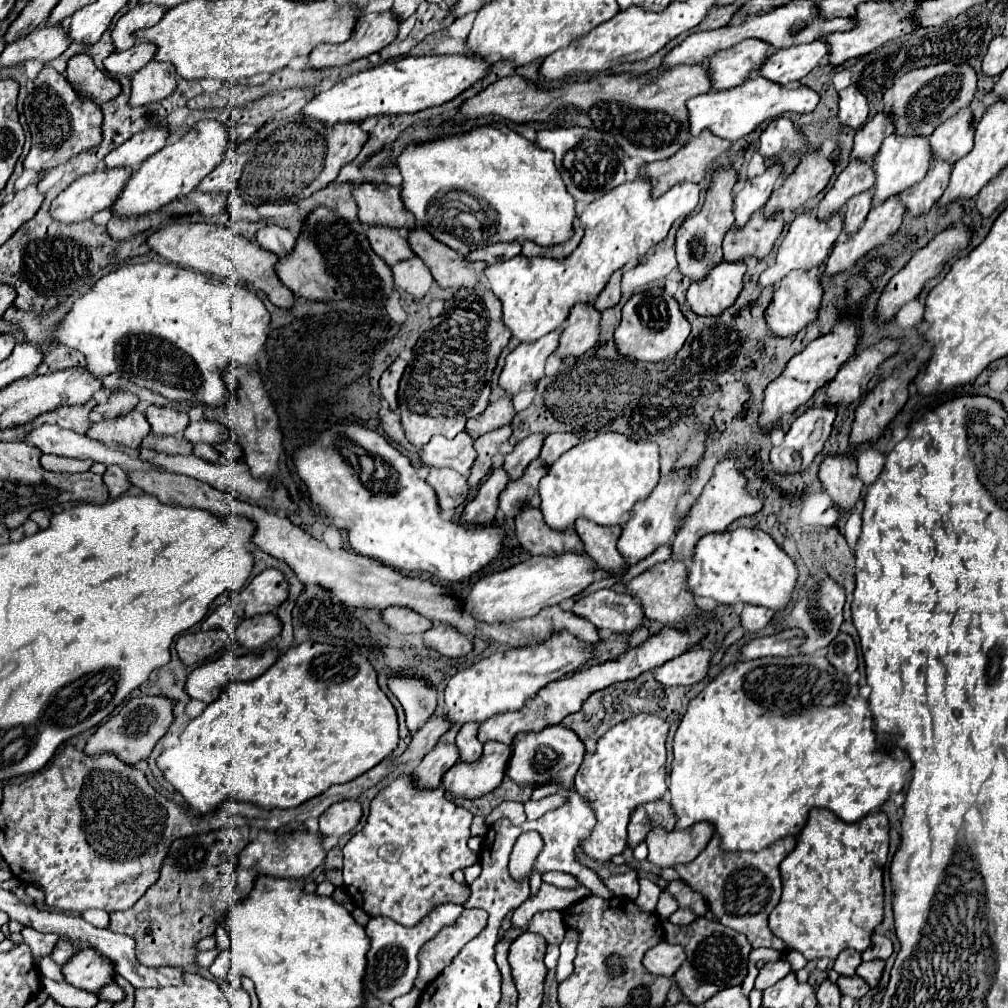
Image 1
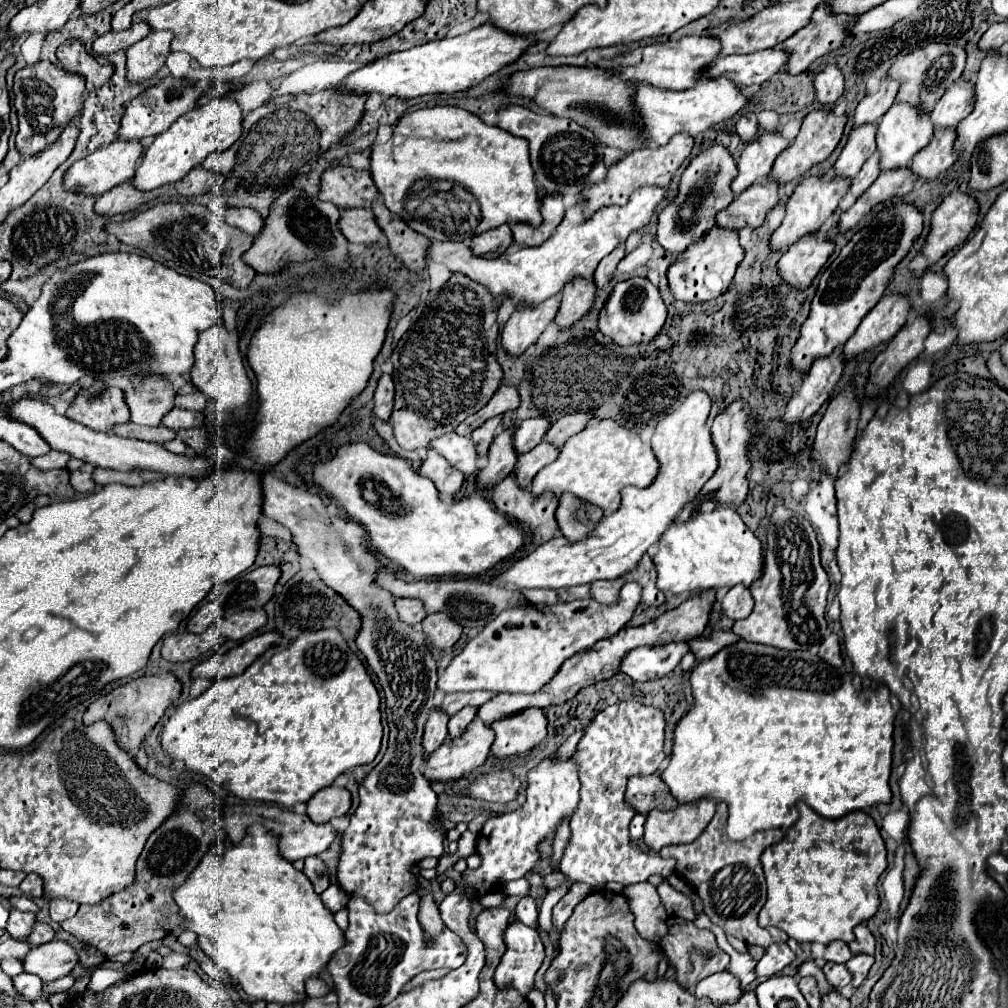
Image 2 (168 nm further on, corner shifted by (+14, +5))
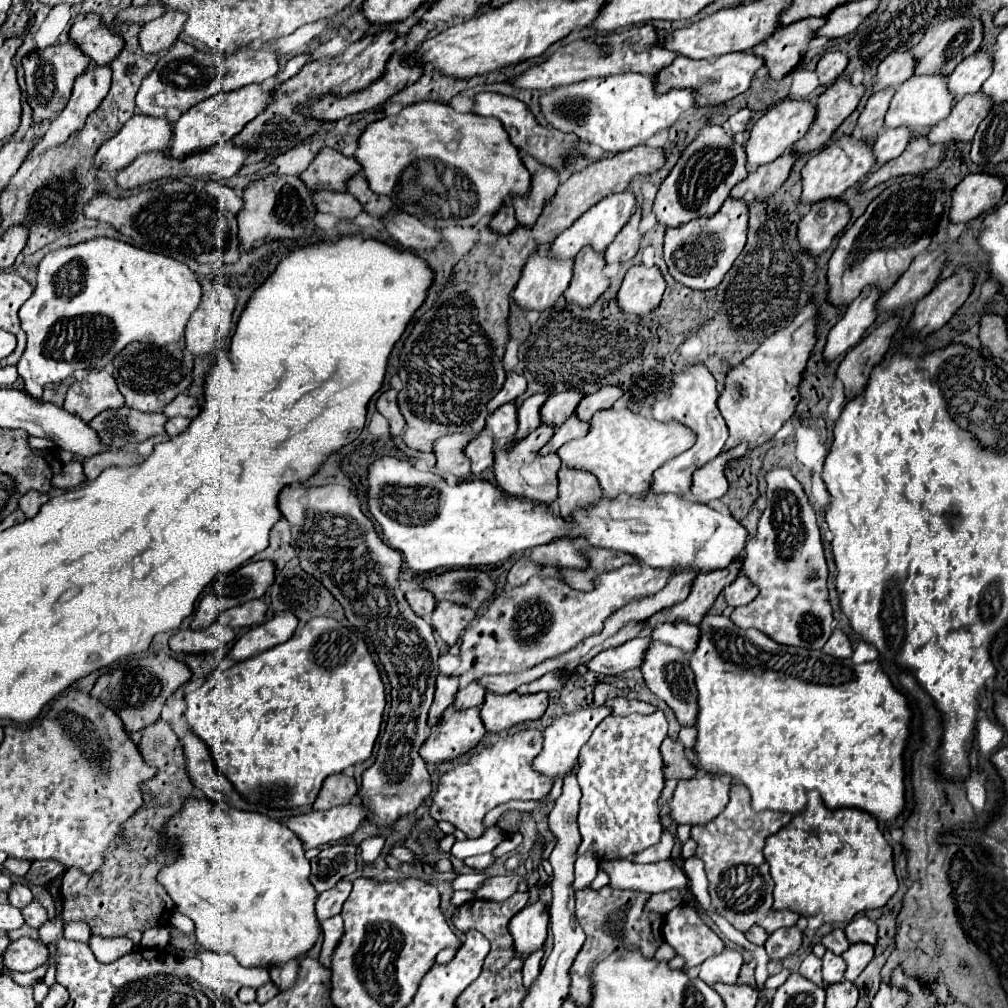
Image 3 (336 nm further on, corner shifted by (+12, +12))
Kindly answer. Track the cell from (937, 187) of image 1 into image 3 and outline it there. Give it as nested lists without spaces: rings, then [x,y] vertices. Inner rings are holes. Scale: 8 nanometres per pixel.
[[[982,94],[978,96],[966,96],[966,100],[958,100],[952,106],[952,112],[946,120],[942,120],[938,126],[934,126],[928,132],[930,144],[950,144],[950,142],[972,142],[980,122],[986,118],[990,108],[986,108],[986,100],[982,100]]]

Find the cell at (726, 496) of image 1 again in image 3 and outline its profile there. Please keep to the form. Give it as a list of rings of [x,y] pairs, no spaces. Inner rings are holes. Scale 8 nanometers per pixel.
[[[810,302],[790,326],[776,336],[770,336],[750,358],[738,364],[726,376],[726,386],[720,392],[718,408],[728,424],[730,436],[726,440],[724,450],[732,450],[738,444],[750,444],[750,450],[756,448],[758,438],[766,436],[768,440],[792,418],[798,396],[798,384],[806,360],[814,348],[814,332],[816,332],[816,308]]]

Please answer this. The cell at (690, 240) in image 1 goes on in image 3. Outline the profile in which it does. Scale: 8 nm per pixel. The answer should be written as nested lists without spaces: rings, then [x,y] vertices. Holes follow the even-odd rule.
[[[704,126],[694,142],[682,152],[680,160],[662,182],[656,200],[654,200],[654,214],[658,224],[682,226],[696,218],[714,216],[722,202],[728,198],[732,186],[746,178],[746,154],[740,144],[736,144],[722,126]]]

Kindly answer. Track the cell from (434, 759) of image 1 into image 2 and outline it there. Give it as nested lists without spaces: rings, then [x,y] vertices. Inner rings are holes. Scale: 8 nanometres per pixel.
[[[432,709],[430,713],[430,719],[426,721],[426,731],[424,731],[424,739],[422,739],[422,745],[424,745],[424,751],[426,755],[430,755],[434,749],[438,749],[444,739],[448,737],[448,715],[442,715],[442,711],[436,711]]]

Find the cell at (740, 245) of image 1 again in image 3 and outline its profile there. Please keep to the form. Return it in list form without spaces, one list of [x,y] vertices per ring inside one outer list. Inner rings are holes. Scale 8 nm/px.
[[[786,150],[780,158],[776,158],[774,162],[760,166],[758,170],[750,172],[748,178],[742,184],[736,184],[730,192],[732,198],[744,198],[748,190],[752,190],[754,198],[758,202],[768,200],[788,178],[788,172],[792,168],[792,164],[796,162],[796,154],[792,154],[792,150]]]

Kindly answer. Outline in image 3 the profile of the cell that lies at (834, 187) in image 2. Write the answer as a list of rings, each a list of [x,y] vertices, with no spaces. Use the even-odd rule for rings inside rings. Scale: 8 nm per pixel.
[[[844,136],[824,148],[820,154],[812,156],[802,168],[802,204],[816,204],[826,198],[840,198],[844,190],[854,186],[864,178],[870,168],[874,168],[874,156],[870,156],[870,144],[858,140],[856,136]]]

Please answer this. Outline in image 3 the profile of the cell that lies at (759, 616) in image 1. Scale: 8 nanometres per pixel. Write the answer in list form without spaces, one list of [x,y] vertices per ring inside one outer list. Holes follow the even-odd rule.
[[[740,572],[738,578],[724,588],[724,596],[726,596],[726,602],[728,606],[732,608],[738,608],[738,606],[746,606],[750,604],[758,594],[758,588]]]

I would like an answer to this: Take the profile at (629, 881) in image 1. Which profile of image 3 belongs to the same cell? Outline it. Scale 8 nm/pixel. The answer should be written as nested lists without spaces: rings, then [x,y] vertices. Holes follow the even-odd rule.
[[[498,875],[486,880],[482,888],[476,890],[476,899],[504,902],[515,892],[523,877],[518,875]]]

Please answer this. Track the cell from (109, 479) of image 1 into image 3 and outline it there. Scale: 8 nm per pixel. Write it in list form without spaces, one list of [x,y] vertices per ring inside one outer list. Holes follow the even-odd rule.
[[[70,462],[64,466],[64,470],[54,476],[52,484],[56,488],[76,488],[76,486],[82,486],[86,482],[86,476],[84,476],[84,468],[82,468],[82,462]]]

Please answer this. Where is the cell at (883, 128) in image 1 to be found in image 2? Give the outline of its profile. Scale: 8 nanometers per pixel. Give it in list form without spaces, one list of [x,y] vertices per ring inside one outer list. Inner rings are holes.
[[[884,77],[882,83],[880,83],[880,89],[876,93],[872,93],[872,95],[866,95],[860,101],[860,105],[858,105],[856,113],[854,113],[854,127],[878,121],[892,107],[898,87],[900,85],[894,79]]]

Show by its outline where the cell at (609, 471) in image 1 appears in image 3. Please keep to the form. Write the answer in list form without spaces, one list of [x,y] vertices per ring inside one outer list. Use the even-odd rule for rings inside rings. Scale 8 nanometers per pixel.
[[[602,410],[592,416],[588,434],[564,444],[558,450],[558,456],[568,468],[594,474],[606,498],[618,498],[620,494],[640,496],[646,492],[654,470],[686,452],[692,444],[694,434],[688,428],[682,428],[678,422],[662,424],[656,420],[646,420],[644,416],[630,410]]]

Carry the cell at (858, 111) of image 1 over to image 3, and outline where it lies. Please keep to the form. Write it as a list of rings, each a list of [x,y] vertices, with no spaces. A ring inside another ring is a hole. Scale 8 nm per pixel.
[[[828,52],[818,60],[818,68],[816,74],[820,78],[822,86],[832,86],[846,70],[848,66],[848,58],[842,52]]]

